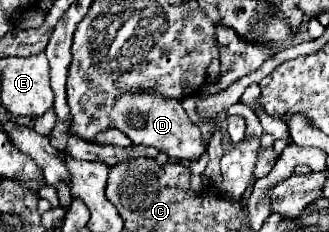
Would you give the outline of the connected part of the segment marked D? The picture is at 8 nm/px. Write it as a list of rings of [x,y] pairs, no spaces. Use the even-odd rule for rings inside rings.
[[[124,92],[116,98],[110,112],[110,124],[122,130],[132,144],[154,146],[160,152],[166,152],[172,160],[196,160],[206,148],[202,144],[202,134],[196,124],[186,116],[180,100],[168,100],[156,92]]]

